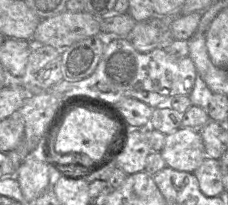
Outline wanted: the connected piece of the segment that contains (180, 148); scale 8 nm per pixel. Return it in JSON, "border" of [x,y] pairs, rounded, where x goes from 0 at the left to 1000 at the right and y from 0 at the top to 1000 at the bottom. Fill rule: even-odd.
{"border":[[[785,624],[728,659],[702,737],[732,815],[846,844],[908,771],[873,634]]]}

